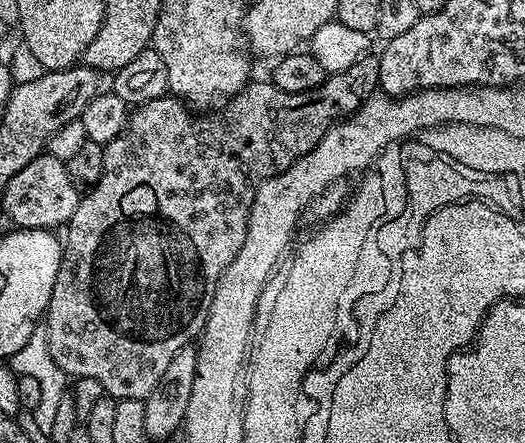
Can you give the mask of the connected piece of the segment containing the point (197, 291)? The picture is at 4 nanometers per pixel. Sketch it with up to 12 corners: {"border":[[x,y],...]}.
{"border":[[379,90],[137,104],[64,228],[52,361],[145,401],[256,189]]}

